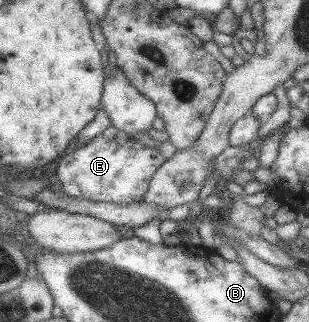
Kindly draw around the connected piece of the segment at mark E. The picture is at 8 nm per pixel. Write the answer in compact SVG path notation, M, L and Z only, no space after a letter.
M98 136L62 157L56 172L63 190L70 196L128 204L140 202L142 195L149 188L149 180L154 171L164 161L164 155L157 149L146 148L133 140L118 146L114 140L104 141L102 136Z

